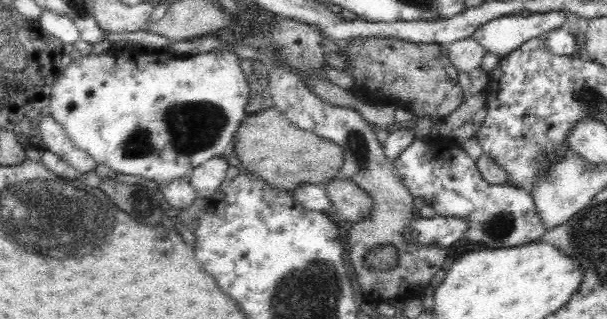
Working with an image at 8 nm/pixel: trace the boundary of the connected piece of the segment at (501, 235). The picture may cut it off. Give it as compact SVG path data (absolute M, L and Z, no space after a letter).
M419 140L413 142L406 150L399 152L393 161L401 182L415 195L415 198L417 196L424 198L425 204L432 205L437 215L459 217L467 221L467 234L464 235L464 238L468 242L481 242L483 246L487 246L487 249L491 250L523 246L535 242L546 231L531 193L507 184L487 185L481 179L473 157L467 155L467 152L461 148L457 148L455 144L451 144L451 160L447 158L447 162L435 162L435 144L425 144Z

